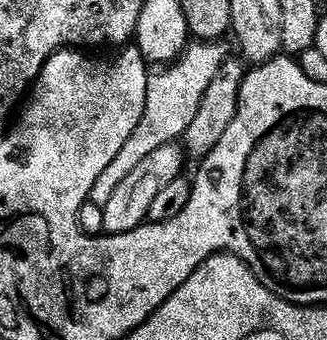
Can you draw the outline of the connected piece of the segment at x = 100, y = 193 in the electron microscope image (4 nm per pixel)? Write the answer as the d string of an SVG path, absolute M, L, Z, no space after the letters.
M199 41L187 44L177 61L167 64L163 73L154 73L148 83L148 99L146 108L142 110L136 131L132 131L132 139L124 143L124 148L112 163L108 163L97 174L88 193L88 200L97 205L106 205L112 199L112 191L128 179L132 171L136 171L142 160L148 159L152 151L165 145L181 142L186 136L188 127L192 127L192 119L196 119L196 111L200 107L200 99L204 99L204 91L208 91L212 79L220 72L220 67L228 60L225 44L222 41Z

